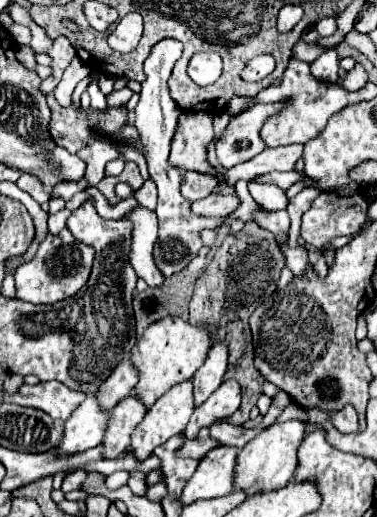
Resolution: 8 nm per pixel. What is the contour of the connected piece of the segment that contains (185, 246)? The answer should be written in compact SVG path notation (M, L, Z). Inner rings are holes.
M162 39L160 43L154 45L152 53L148 55L148 59L144 61L144 75L146 79L142 81L142 91L140 91L140 101L136 105L136 129L140 133L140 141L142 141L142 149L146 151L146 161L148 161L148 171L150 177L156 181L158 185L158 205L156 205L156 215L158 215L158 223L160 223L160 237L154 245L154 261L156 267L162 271L164 277L170 277L176 271L182 271L192 257L198 255L202 241L200 241L200 229L216 229L222 223L228 223L231 219L243 220L243 222L252 221L254 214L262 210L251 197L248 191L248 182L240 180L233 187L237 196L241 200L238 207L231 215L222 219L210 219L210 217L200 217L194 215L190 211L190 201L184 199L180 185L182 185L182 171L178 171L176 167L170 167L168 163L168 153L170 153L170 141L178 123L178 115L182 113L182 109L174 103L174 99L170 97L170 89L168 89L168 79L172 75L172 69L176 65L176 61L182 57L184 45L176 39Z

